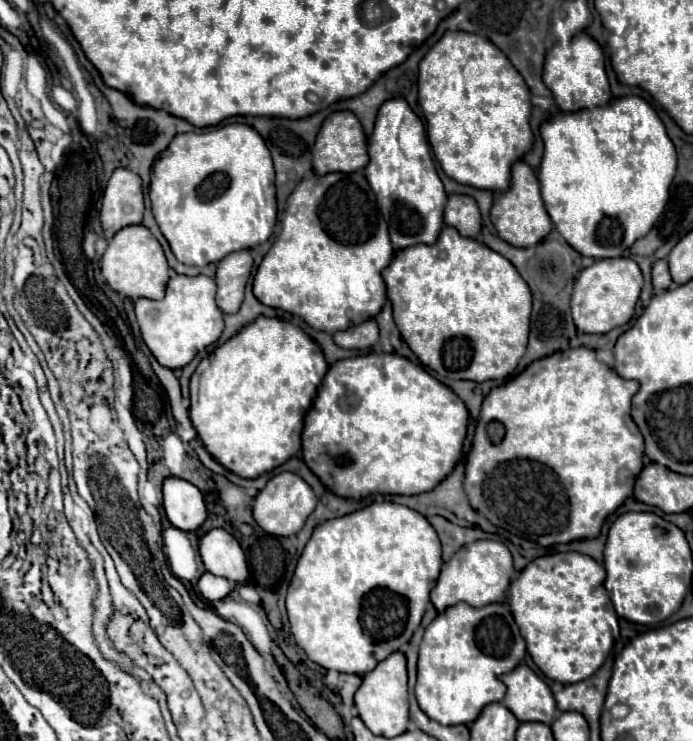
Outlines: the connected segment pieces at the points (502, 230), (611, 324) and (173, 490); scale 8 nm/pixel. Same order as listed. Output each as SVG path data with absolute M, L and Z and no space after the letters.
M518 160L512 164L510 188L504 192L498 192L494 196L490 218L498 230L498 236L512 246L524 246L524 248L534 246L552 230L550 216L548 216L542 196L540 196L540 182L536 178L534 168L528 166L524 160Z
M606 258L596 260L592 266L584 268L572 292L572 318L580 332L586 334L606 334L616 326L626 324L634 316L634 306L642 290L642 272L638 264L630 258Z
M182 478L164 480L164 512L172 526L184 532L198 530L208 516L200 490Z

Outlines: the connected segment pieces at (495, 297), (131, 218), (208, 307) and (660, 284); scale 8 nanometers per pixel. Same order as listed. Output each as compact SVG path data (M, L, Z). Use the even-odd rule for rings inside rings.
M444 226L442 234L438 236L438 242L434 246L408 246L406 250L398 250L394 254L394 260L390 262L390 266L382 270L382 278L388 288L388 298L392 302L392 310L394 310L394 322L402 334L402 338L406 340L406 344L412 348L412 352L418 356L418 360L438 372L444 378L454 378L454 380L472 380L472 382L484 382L484 380L504 380L506 376L510 376L514 372L514 368L518 366L518 360L524 356L526 346L528 346L528 330L530 330L530 312L532 312L532 294L528 284L522 280L522 276L518 274L516 266L506 260L502 254L494 252L492 248L488 248L482 242L476 242L474 238L462 238L458 234L458 230L454 230L452 226Z
M116 168L108 180L100 222L106 238L112 238L120 228L130 224L140 224L144 214L144 194L142 180L136 172L128 168Z
M174 274L168 280L166 296L162 300L138 298L134 302L142 338L162 366L170 370L184 368L198 352L206 350L220 338L224 320L222 312L216 306L214 294L216 294L216 282L210 276Z
M656 260L652 266L652 284L656 292L668 290L672 286L672 276L668 272L668 262L666 260Z

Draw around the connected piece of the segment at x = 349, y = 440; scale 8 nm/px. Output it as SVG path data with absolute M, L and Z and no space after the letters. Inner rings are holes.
M362 354L338 360L326 372L318 396L304 420L302 458L322 484L338 496L422 494L442 482L462 454L468 426L466 404L422 366L398 354Z

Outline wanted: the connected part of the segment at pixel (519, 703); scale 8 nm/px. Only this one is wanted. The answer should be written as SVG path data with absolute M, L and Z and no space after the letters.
M520 664L502 680L508 688L504 706L520 722L552 724L552 716L556 712L556 700L548 684L540 676L536 676L530 666Z

